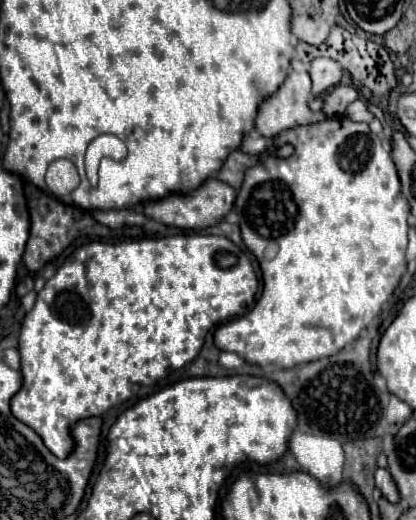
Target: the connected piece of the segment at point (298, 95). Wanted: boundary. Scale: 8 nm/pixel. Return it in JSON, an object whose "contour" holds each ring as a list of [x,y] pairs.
{"contour":[[[290,70],[282,86],[260,102],[254,122],[256,130],[266,138],[274,138],[282,130],[316,122],[318,114],[308,108],[310,94],[312,82],[308,72]]]}

